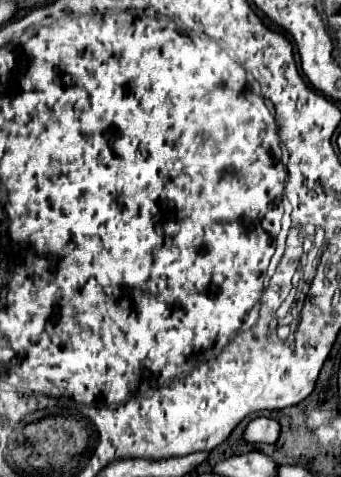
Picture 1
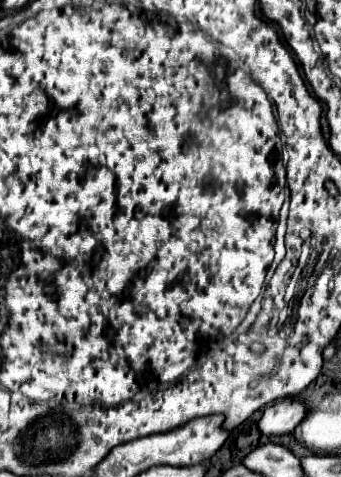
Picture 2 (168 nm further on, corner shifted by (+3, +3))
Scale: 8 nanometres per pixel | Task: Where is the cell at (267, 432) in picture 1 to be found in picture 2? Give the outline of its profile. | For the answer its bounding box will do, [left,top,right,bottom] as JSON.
[258,399,308,435]

